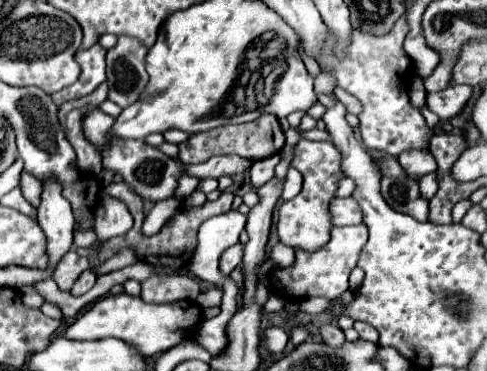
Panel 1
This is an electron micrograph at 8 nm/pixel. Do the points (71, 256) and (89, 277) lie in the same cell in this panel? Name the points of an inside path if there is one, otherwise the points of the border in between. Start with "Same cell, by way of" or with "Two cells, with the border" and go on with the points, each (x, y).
Two cells, with the border (70, 290), (74, 286), (76, 279), (78, 279), (78, 277), (84, 271), (86, 271), (86, 269), (90, 268)

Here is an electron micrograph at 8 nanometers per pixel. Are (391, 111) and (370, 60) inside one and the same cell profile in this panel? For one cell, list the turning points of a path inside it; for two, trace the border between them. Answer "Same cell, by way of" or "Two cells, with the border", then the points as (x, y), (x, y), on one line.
Same cell, by way of (383, 83)

